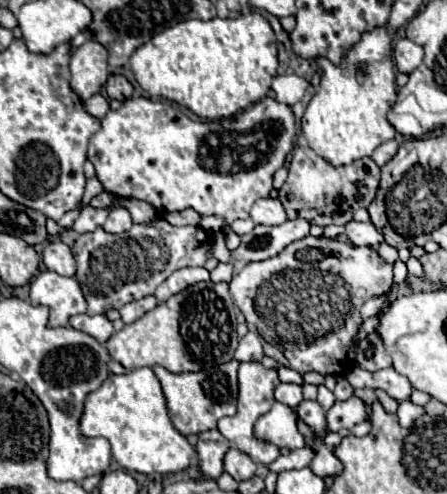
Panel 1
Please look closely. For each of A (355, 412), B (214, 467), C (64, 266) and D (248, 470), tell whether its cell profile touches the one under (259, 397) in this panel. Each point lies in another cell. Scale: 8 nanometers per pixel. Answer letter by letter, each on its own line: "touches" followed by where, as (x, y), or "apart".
A: apart
B: touches (224, 436)
C: apart
D: touches (246, 454)

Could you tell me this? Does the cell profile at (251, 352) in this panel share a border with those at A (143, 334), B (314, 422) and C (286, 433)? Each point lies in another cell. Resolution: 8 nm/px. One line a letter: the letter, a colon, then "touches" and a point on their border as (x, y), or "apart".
A: touches (236, 349)
B: apart
C: apart

